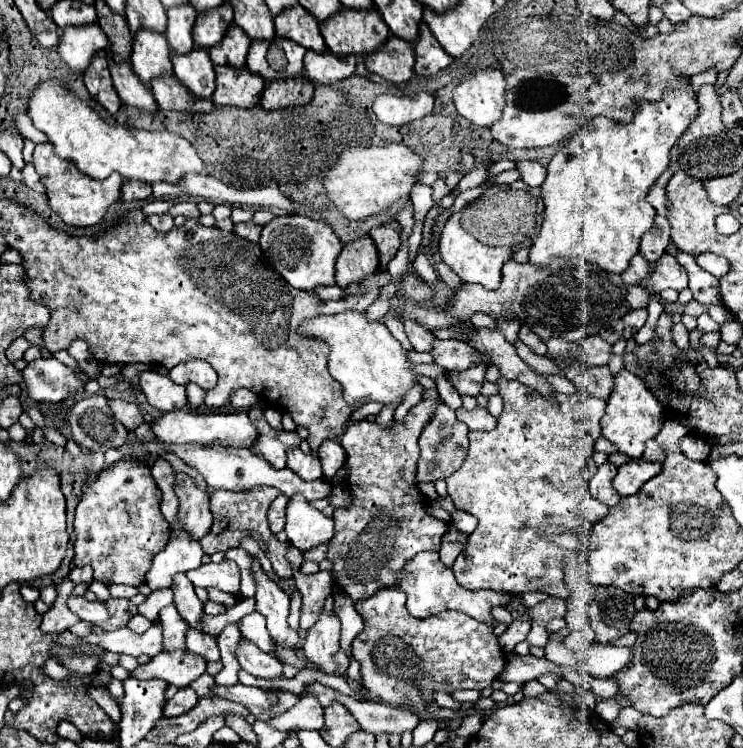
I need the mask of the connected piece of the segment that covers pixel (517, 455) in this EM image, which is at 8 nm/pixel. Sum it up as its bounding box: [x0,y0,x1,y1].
[447,378,609,600]

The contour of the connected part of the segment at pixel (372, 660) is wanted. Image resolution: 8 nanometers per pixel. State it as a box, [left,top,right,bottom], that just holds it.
[353,588,505,718]

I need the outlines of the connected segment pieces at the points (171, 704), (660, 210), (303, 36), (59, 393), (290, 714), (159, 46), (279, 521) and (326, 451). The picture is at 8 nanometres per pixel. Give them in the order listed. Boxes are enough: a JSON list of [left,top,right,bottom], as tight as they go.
[[163,688,197,718],[647,172,672,216],[275,8,325,50],[21,358,85,404],[269,696,323,732],[131,28,171,84],[267,496,287,534],[319,440,345,478]]

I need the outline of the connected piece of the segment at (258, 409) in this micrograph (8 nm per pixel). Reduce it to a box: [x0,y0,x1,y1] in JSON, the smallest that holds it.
[249,404,301,468]

